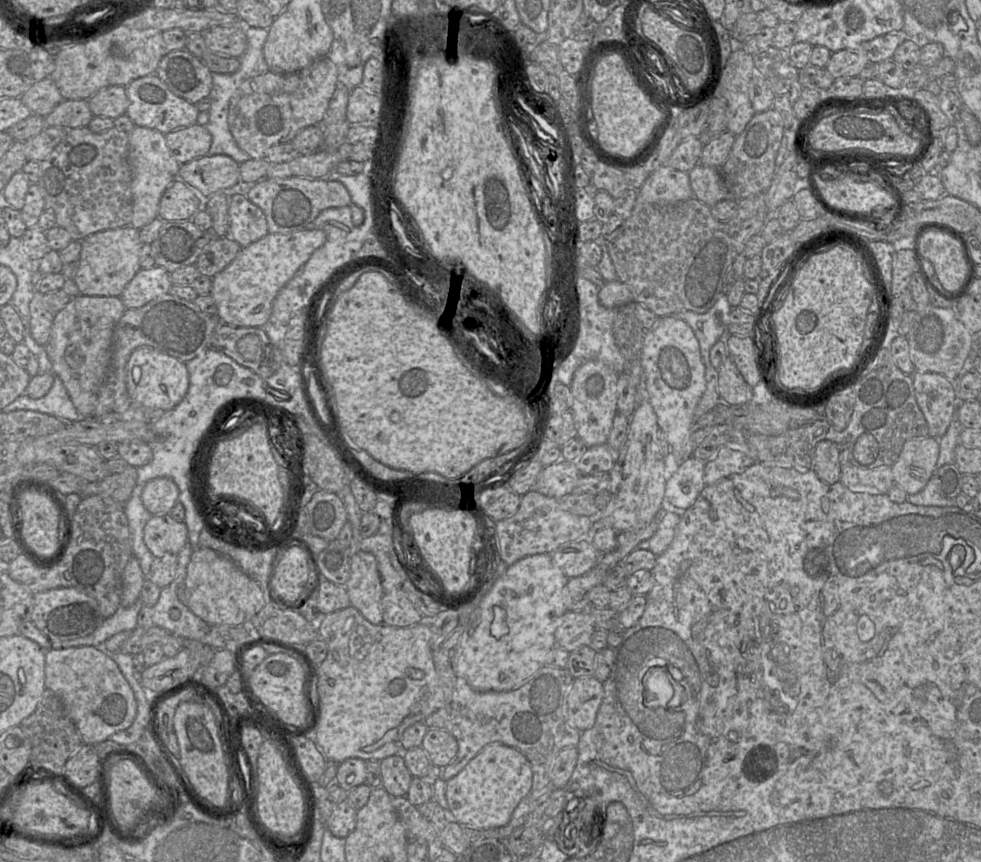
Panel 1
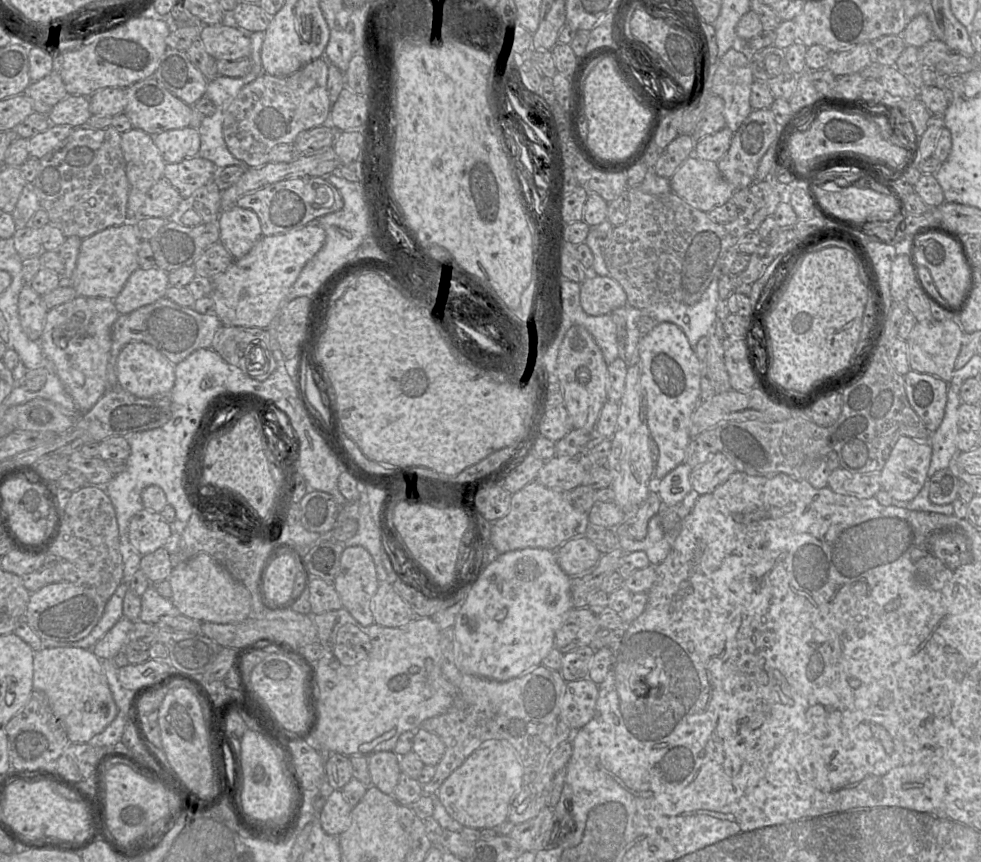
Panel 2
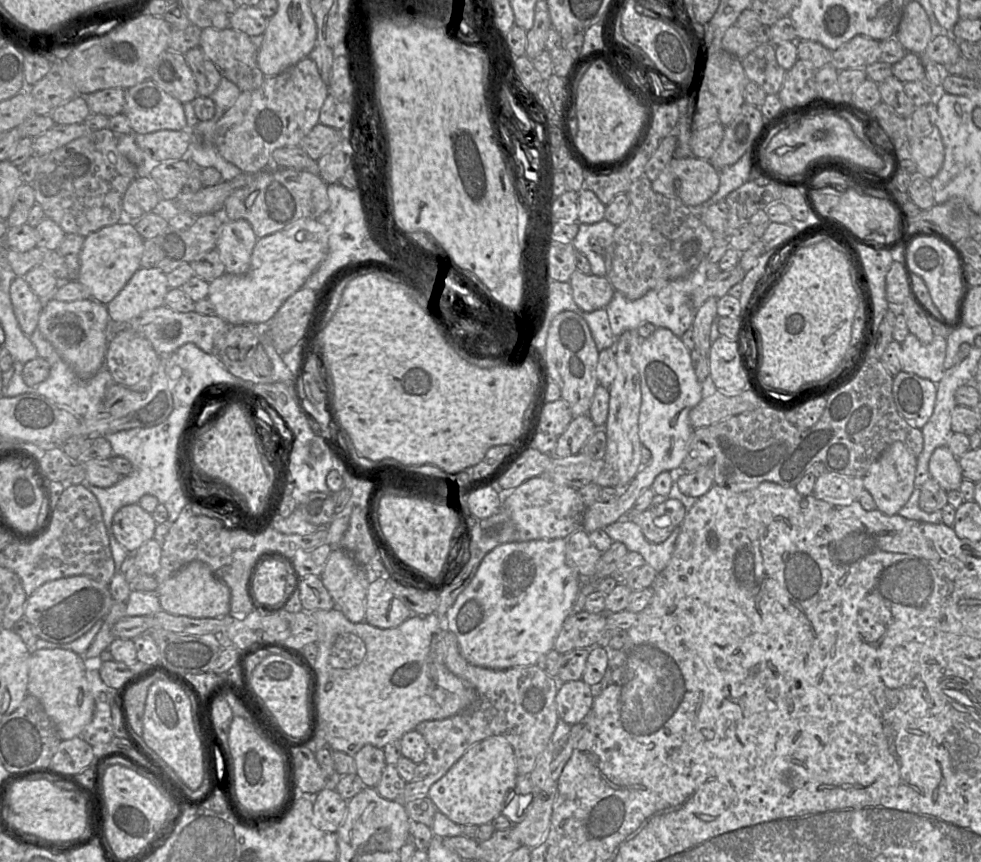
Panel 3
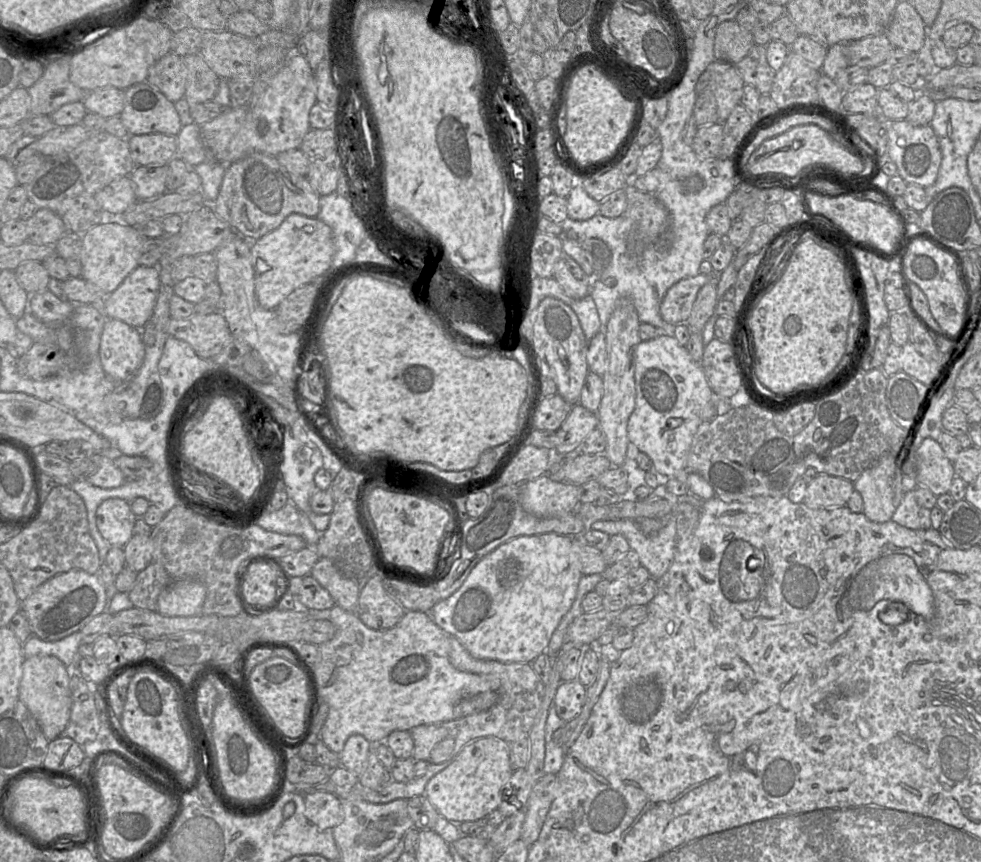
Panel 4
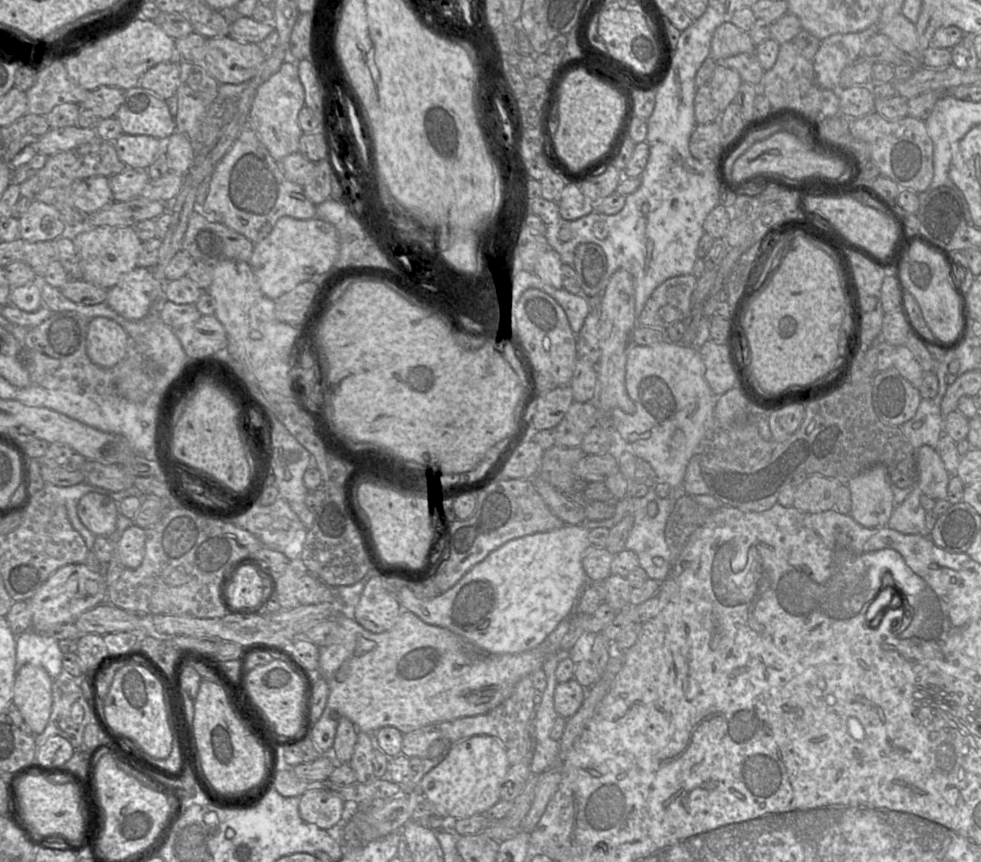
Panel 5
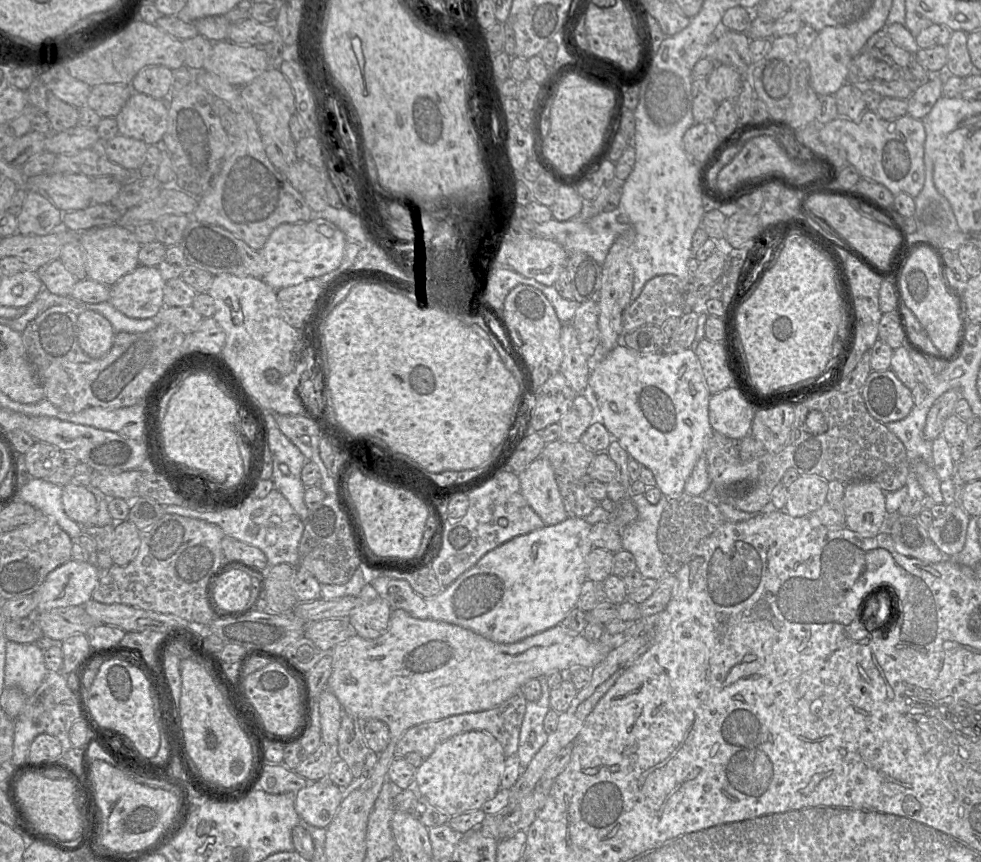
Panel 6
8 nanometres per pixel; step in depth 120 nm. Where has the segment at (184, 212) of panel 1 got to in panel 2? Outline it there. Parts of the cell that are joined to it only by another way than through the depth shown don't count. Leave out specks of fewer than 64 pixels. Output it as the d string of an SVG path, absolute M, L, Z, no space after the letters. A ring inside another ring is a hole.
M166 179L159 180L147 193L141 207L141 217L171 219L183 198Z

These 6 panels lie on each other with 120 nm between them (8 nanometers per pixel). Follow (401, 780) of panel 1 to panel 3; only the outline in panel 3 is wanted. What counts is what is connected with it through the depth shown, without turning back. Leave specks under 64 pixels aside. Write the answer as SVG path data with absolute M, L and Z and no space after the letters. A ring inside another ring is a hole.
M367 744L353 758L356 765L356 775L360 777L365 787L375 788L387 764L383 749Z

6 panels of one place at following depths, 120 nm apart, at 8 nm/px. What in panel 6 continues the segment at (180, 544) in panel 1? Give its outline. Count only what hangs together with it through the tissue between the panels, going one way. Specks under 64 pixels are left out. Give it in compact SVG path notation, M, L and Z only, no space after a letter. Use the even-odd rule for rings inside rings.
M82 485L63 486L62 504L67 516L80 525L90 525L90 519L98 511L98 504L95 495Z

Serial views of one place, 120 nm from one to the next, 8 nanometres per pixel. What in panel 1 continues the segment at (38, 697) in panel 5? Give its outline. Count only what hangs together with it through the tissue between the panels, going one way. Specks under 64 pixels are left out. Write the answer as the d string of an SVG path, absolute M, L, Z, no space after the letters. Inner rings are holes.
M98 647L46 651L45 687L61 698L83 744L96 745L108 740L116 732L130 727L137 714L137 701L131 686L112 658Z

